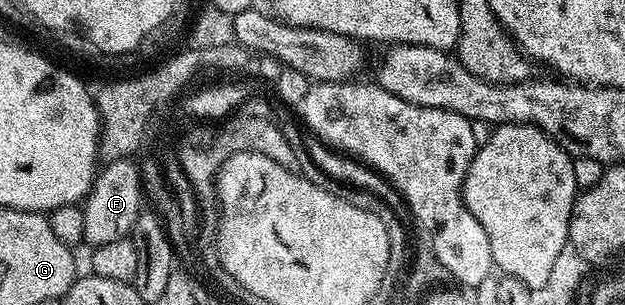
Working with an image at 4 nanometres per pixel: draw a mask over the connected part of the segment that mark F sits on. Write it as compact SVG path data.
M132 157L105 162L97 171L93 188L85 198L83 212L83 232L85 242L90 247L108 244L110 240L123 240L130 237L143 209L143 187L140 165Z

